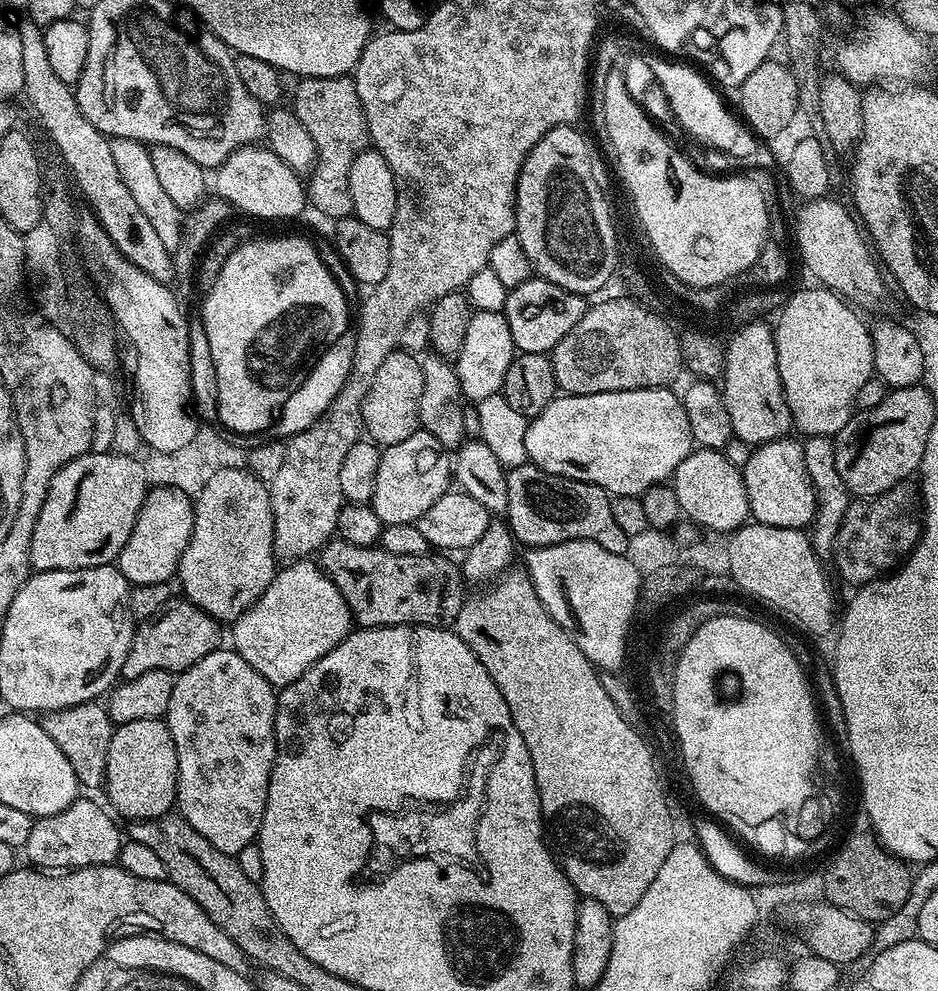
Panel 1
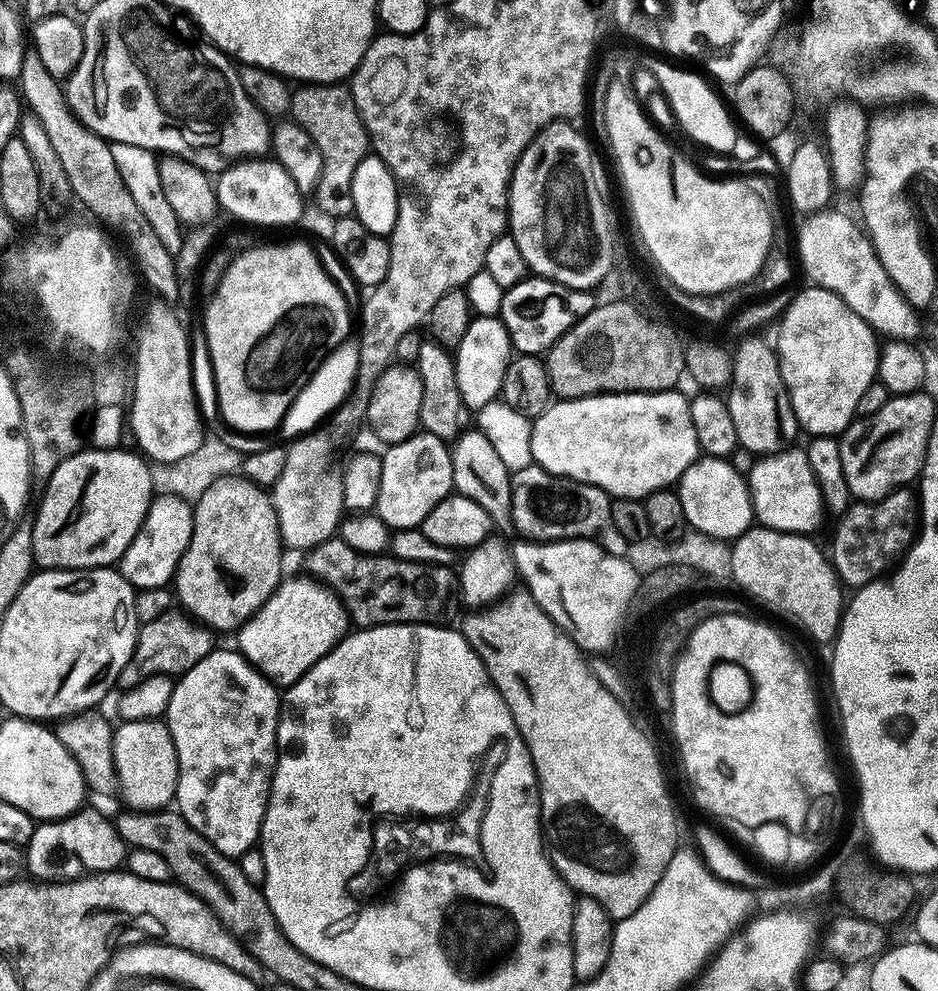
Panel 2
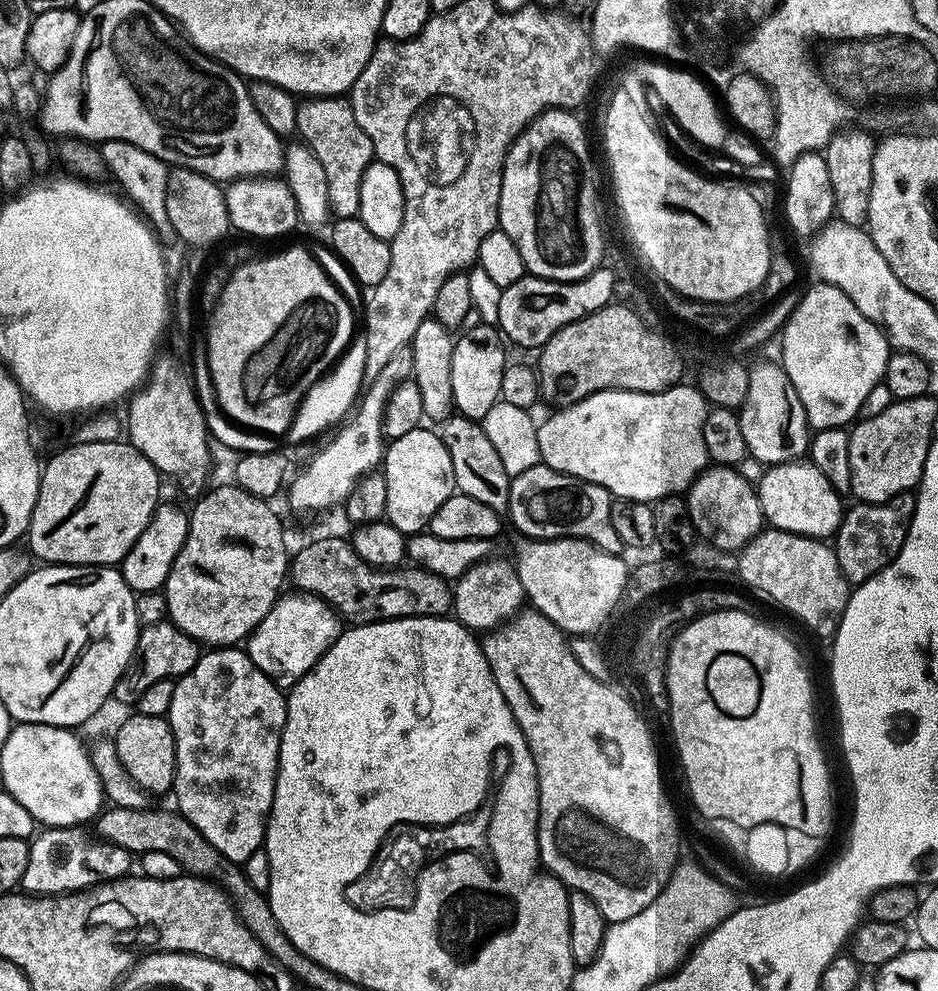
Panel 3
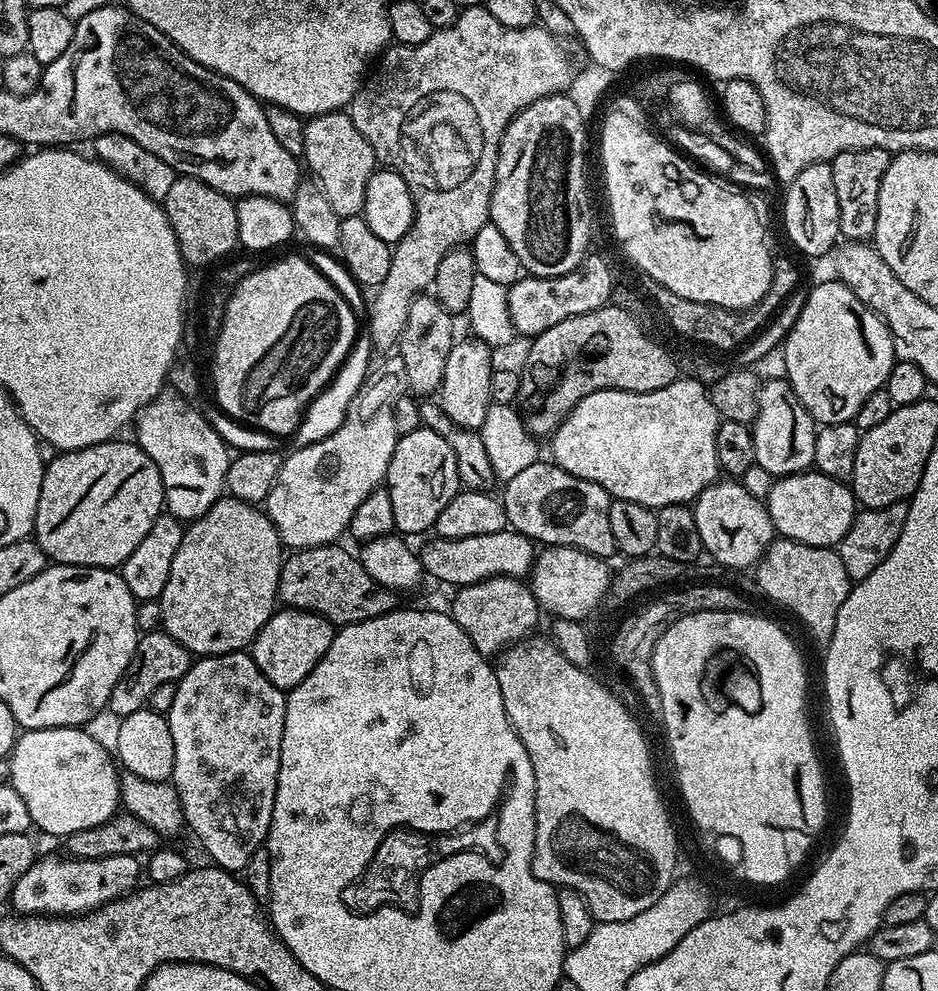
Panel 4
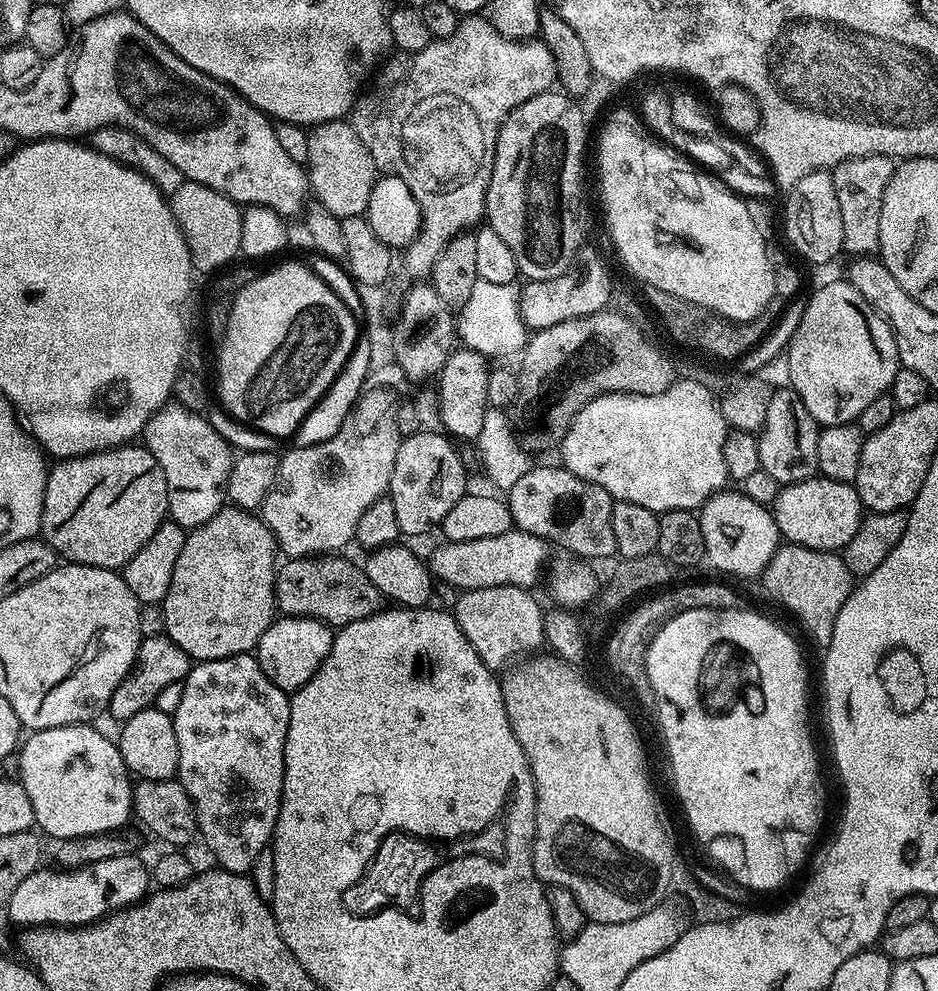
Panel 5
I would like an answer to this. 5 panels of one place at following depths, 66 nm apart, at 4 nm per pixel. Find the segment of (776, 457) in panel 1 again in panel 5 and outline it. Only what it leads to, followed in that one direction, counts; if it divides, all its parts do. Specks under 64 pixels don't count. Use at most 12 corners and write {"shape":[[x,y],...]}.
{"shape":[[819,474],[770,505],[787,543],[839,553],[866,515],[855,487]]}

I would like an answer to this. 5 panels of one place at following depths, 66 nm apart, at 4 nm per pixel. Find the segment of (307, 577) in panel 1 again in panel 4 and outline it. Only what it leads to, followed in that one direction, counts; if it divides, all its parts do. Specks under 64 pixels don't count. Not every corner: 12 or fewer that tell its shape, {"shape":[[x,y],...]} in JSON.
{"shape":[[285,607],[250,645],[291,690],[330,650],[331,620]]}

